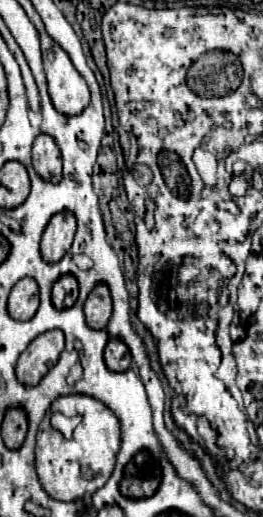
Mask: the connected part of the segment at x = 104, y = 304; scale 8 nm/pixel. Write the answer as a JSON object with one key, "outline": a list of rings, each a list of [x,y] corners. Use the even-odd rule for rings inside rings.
{"outline":[[[99,282],[85,302],[85,318],[91,328],[105,328],[113,310],[111,292],[105,282]]]}

